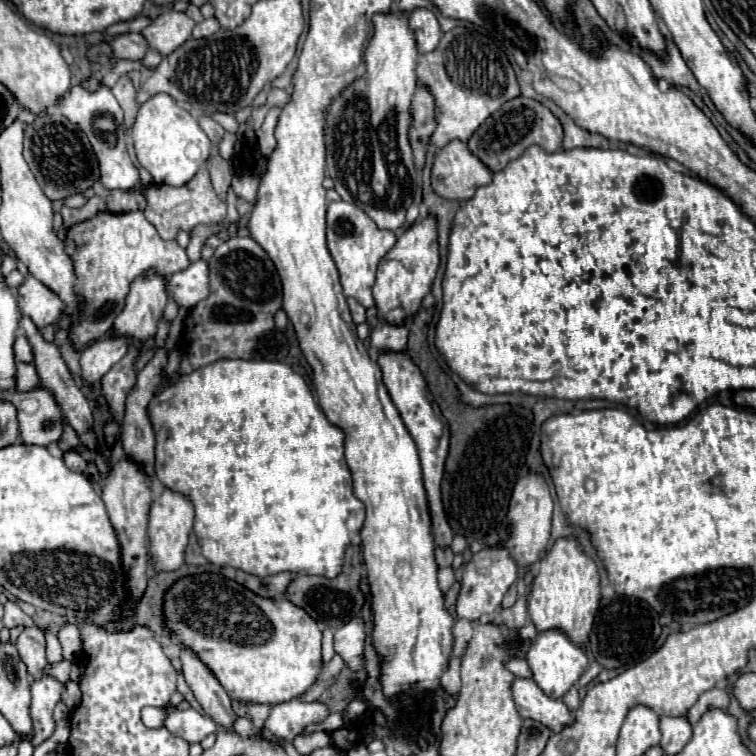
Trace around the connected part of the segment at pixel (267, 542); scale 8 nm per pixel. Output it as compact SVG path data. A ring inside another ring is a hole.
M216 360L190 374L178 376L176 382L162 388L148 404L148 418L156 434L156 478L172 492L186 496L194 506L194 534L202 556L216 566L232 566L254 576L270 576L278 572L304 572L310 576L338 576L342 556L352 534L362 528L364 504L352 494L352 478L344 460L344 434L330 424L318 408L306 380L284 362L270 360Z

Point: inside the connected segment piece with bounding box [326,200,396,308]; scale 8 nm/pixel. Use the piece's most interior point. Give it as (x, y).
(356, 244)

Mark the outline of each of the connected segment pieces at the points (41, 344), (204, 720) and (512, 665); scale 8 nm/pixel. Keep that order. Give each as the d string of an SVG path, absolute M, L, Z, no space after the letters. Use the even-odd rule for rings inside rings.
M20 316L20 328L24 328L26 332L26 338L32 346L32 352L34 352L34 366L38 370L38 378L40 378L40 386L44 386L46 390L52 392L52 396L56 398L56 404L60 408L60 412L64 414L64 418L68 420L68 424L78 432L80 436L80 442L86 444L88 448L98 448L96 444L96 436L90 432L90 426L92 426L92 408L90 408L90 402L86 400L86 396L82 394L82 390L78 388L72 372L66 368L66 362L62 360L60 352L58 352L58 346L54 342L46 342L42 338L42 332L36 328L36 324L28 318L28 316Z
M174 708L166 716L166 728L174 736L180 736L190 744L200 742L202 738L206 738L208 734L214 734L218 730L218 726L206 714L200 714L194 708L186 708L186 710Z
M512 658L506 662L506 668L514 674L514 676L520 676L520 678L530 678L532 672L528 668L528 662L522 660L522 658Z

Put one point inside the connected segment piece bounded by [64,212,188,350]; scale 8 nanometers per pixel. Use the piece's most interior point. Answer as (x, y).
(109, 251)

